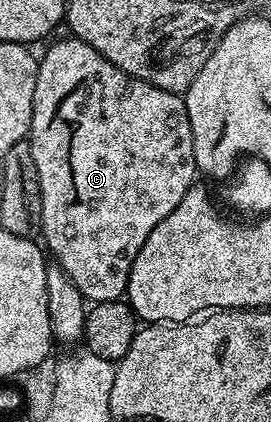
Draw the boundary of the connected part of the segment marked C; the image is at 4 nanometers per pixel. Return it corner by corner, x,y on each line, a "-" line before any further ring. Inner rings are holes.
65,37
59,43
54,43
38,59
38,72
36,73
36,93
34,94
34,108
32,109
32,121
28,142
32,149
32,161
36,161
36,173
40,177
40,193
42,194
42,229
40,232
41,242
48,252
49,258
62,272
80,289
82,298
91,304
122,299
126,293
128,277
132,269
132,261
136,261
136,253
148,241
148,233
180,205
184,193
195,186
194,174
199,174
200,168
196,165
194,156
194,134
192,125
188,121
186,112
186,100
181,94
165,91
156,85
146,83
142,79
132,77
124,73
112,61
108,61
92,45
73,37

